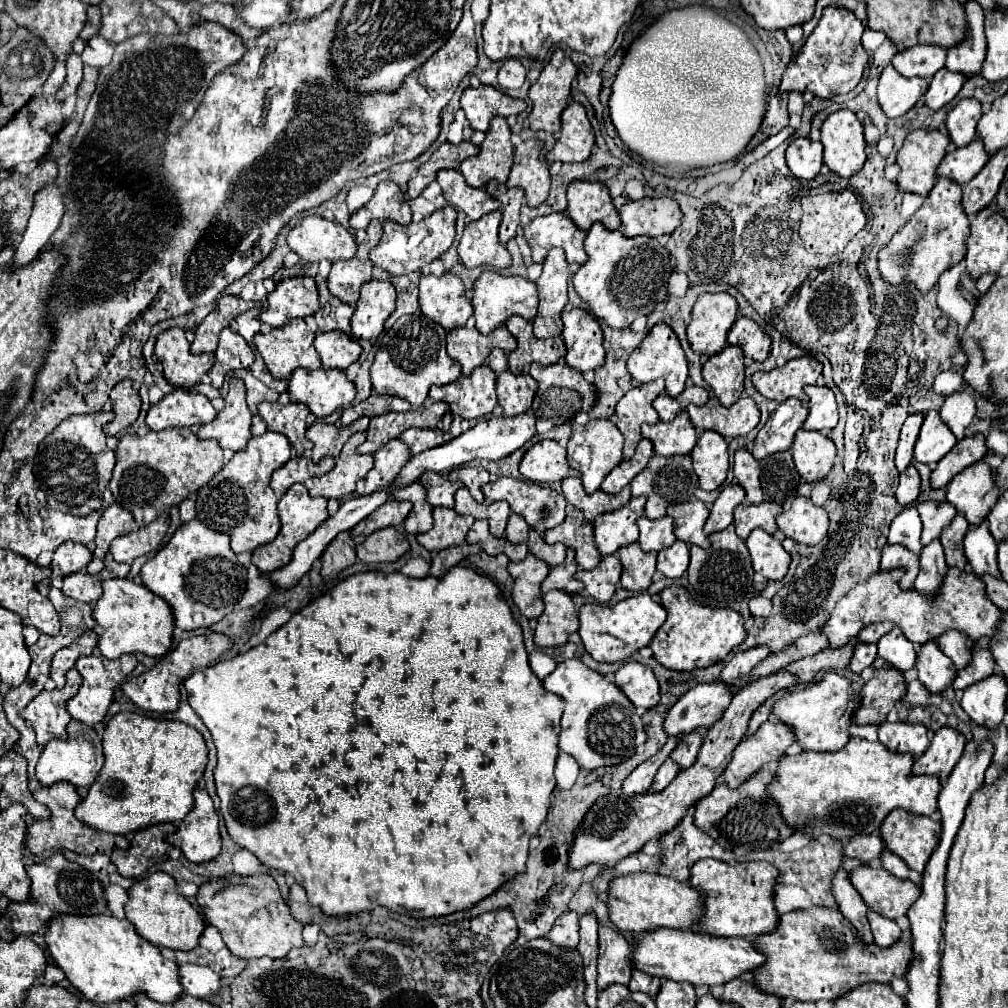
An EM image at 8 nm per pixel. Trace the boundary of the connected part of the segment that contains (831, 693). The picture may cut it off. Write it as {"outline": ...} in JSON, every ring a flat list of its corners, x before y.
{"outline":[[829,671,821,681,801,689,787,691,783,699,779,699,771,713,781,723,789,725,797,737,797,743,805,751,839,751,849,741,849,725,851,715,859,705,859,693,853,691,851,681,847,677]]}

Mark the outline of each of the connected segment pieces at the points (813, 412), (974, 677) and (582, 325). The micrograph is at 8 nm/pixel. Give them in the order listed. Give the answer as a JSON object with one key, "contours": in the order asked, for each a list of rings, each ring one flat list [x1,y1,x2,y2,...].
{"contours":[[[807,385,805,393,809,397,809,417,803,429,829,433,839,421,835,393,827,385]],[[981,639,981,641,975,643,973,661,965,669,961,669,957,673,957,681,953,681,953,689,955,691,967,689,969,685,991,677,995,671,997,671,997,663,993,661,993,653,991,653,989,639]],[[585,309,563,311,563,339,567,347,565,361,573,369,585,373,605,363,603,331]]]}

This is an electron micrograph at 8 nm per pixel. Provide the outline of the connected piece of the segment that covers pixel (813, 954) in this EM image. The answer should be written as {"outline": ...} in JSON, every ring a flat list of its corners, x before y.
{"outline":[[829,907,783,913,779,917,777,931,759,935,753,945,765,955,761,969,751,971,757,989,777,997,795,997,797,1001,833,1001,861,983,889,983,893,977,905,975,913,957,909,937,901,937,901,941,889,949,881,949,875,943,865,945,857,929,849,925,849,919,845,919,839,909]]}

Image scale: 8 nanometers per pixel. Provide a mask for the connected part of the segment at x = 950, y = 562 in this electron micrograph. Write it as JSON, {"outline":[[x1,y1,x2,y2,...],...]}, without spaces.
{"outline":[[959,515,943,531,941,543,945,549,945,557,947,557,947,567,965,569,967,557,965,557,965,549,963,549,963,537,967,535,967,531,969,531,969,523,965,521,965,517,959,517]]}

